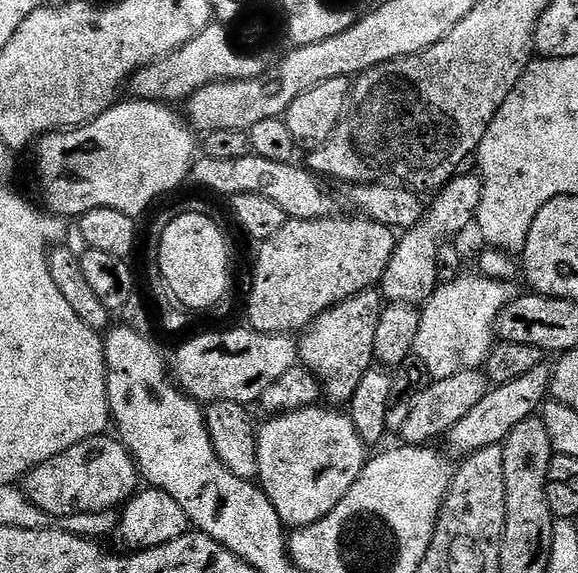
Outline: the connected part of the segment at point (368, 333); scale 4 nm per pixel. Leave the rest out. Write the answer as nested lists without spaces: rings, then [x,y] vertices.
[[[377,291],[360,292],[356,296],[349,296],[334,307],[328,308],[313,323],[312,330],[326,338],[327,353],[322,362],[325,368],[322,384],[325,395],[336,403],[333,405],[347,405],[356,393],[361,378],[373,365],[375,359],[373,354],[374,335],[382,311],[381,302],[381,295]]]

